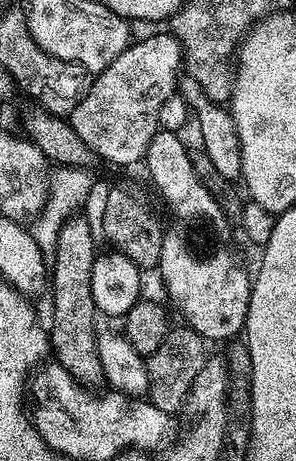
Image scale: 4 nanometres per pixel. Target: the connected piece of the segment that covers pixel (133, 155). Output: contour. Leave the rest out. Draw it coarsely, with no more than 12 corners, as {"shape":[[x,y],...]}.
{"shape":[[172,31],[130,43],[71,113],[109,164],[144,161],[183,72]]}

